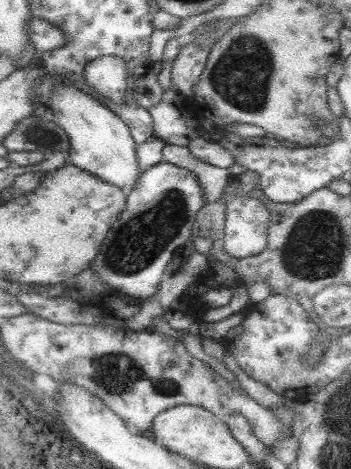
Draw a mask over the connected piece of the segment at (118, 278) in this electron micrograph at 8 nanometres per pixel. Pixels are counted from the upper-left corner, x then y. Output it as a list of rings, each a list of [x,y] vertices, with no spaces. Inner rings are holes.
[[[161,161],[140,172],[126,195],[125,207],[109,226],[91,263],[98,279],[136,301],[154,295],[175,251],[191,237],[195,214],[203,204],[203,190],[191,171]]]

